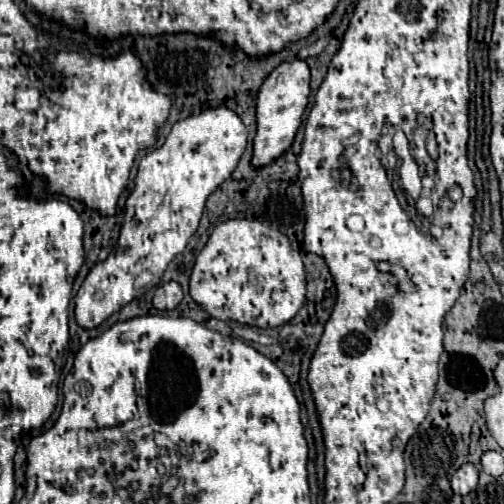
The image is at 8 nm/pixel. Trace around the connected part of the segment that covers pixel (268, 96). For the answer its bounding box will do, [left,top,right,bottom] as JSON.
[254,58,310,166]

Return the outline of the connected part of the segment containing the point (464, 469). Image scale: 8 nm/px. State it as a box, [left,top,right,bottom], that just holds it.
[452,462,478,494]

